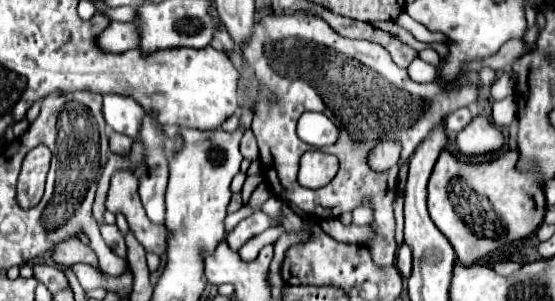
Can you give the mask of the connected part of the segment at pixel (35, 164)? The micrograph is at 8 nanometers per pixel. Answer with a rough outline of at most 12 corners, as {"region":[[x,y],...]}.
{"region":[[38,145],[24,157],[18,205],[30,209],[44,194],[52,152]]}

